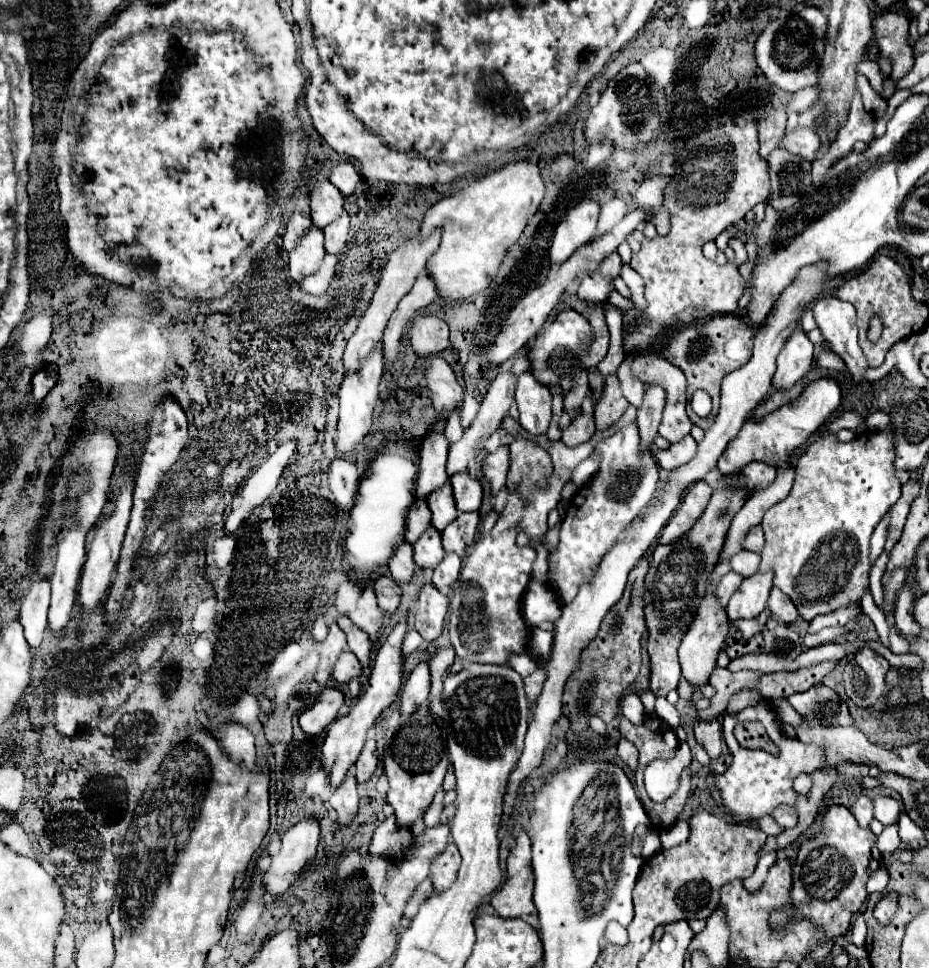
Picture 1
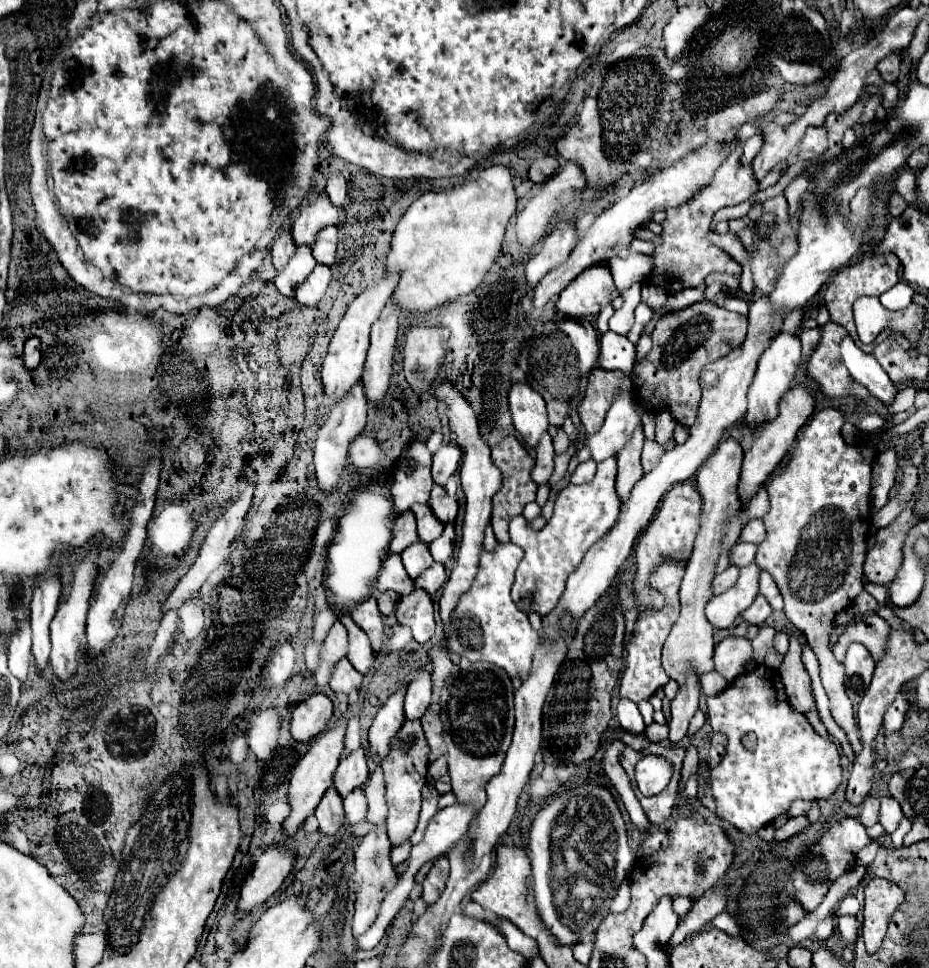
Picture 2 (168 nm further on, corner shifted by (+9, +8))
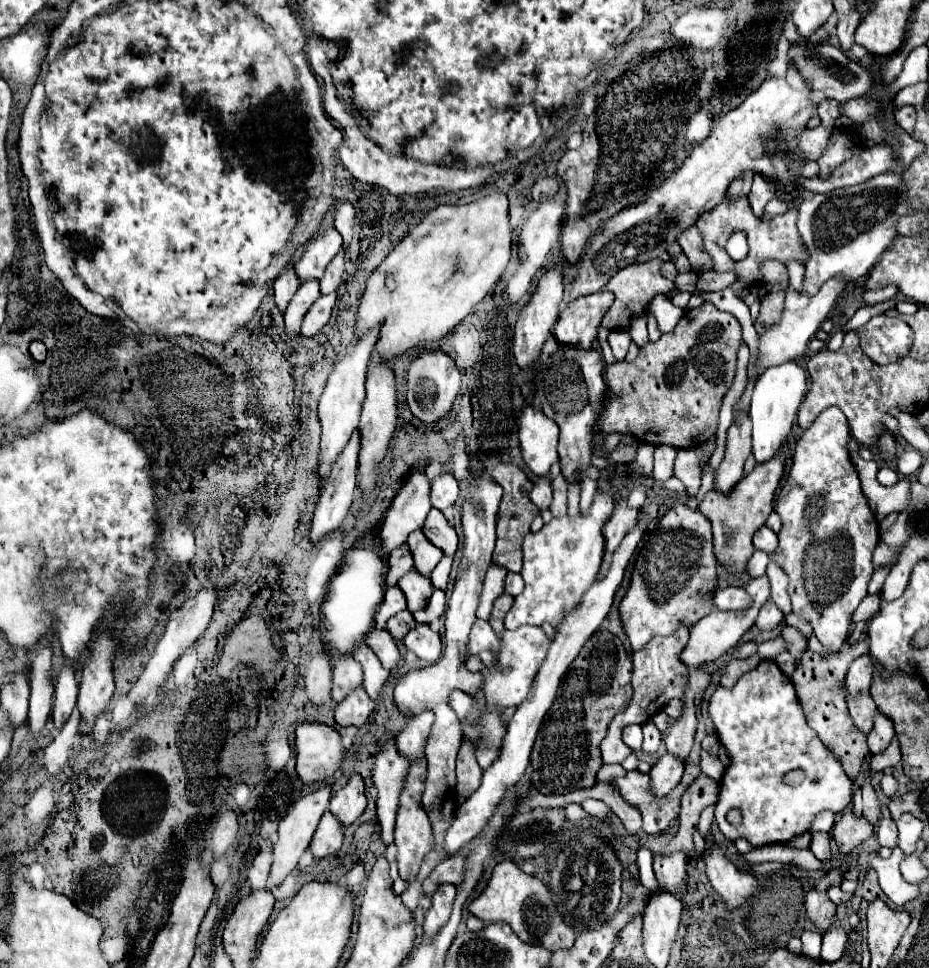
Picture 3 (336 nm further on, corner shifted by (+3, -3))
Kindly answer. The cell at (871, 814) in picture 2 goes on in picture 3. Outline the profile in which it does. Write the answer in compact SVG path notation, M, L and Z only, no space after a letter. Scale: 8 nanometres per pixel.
M881 816L875 826L875 838L881 846L895 848L897 846L897 826L891 820L891 816Z

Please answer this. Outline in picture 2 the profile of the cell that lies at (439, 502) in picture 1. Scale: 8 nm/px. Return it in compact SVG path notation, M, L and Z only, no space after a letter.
M413 505L411 511L417 521L419 541L425 545L433 543L443 533L443 525L437 521L437 517L433 517L433 511L429 509L429 505Z

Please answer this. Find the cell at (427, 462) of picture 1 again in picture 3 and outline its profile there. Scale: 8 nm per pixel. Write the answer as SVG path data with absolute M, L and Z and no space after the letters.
M417 470L405 480L385 514L385 522L381 526L383 554L391 554L395 548L407 542L407 536L423 526L429 510L429 480Z

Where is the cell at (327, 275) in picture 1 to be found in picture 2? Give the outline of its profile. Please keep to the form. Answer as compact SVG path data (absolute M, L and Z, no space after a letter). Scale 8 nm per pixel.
M317 265L315 271L307 277L307 281L297 287L295 299L305 307L315 307L325 295L329 281L331 281L331 269L325 265Z

